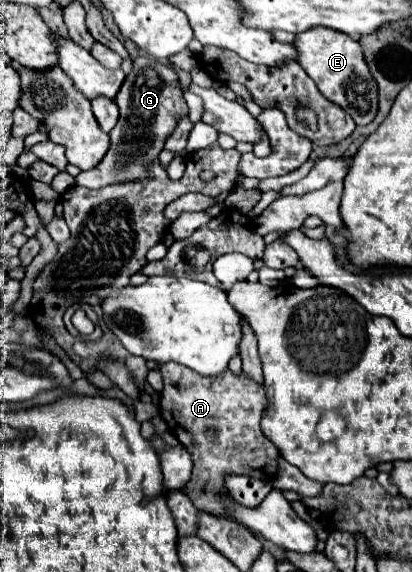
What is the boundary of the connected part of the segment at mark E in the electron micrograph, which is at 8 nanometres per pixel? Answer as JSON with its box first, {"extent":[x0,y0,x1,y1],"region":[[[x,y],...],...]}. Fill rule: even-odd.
{"extent":[294,27,378,125],"region":[[[314,27],[312,31],[300,33],[294,47],[298,49],[298,63],[314,79],[320,93],[328,101],[348,111],[348,115],[354,119],[356,125],[368,125],[374,121],[378,113],[376,81],[372,79],[372,73],[364,63],[364,53],[356,39],[332,29]]]}

